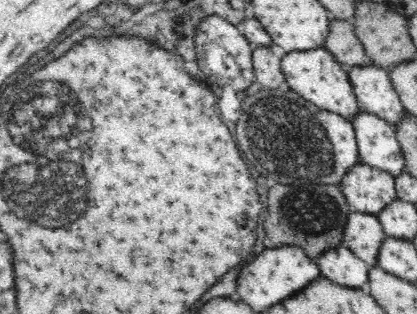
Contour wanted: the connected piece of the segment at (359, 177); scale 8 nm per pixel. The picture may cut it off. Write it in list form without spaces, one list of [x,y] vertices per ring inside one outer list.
[[[363,162],[351,166],[338,184],[349,208],[360,213],[375,215],[398,199],[394,176]]]

